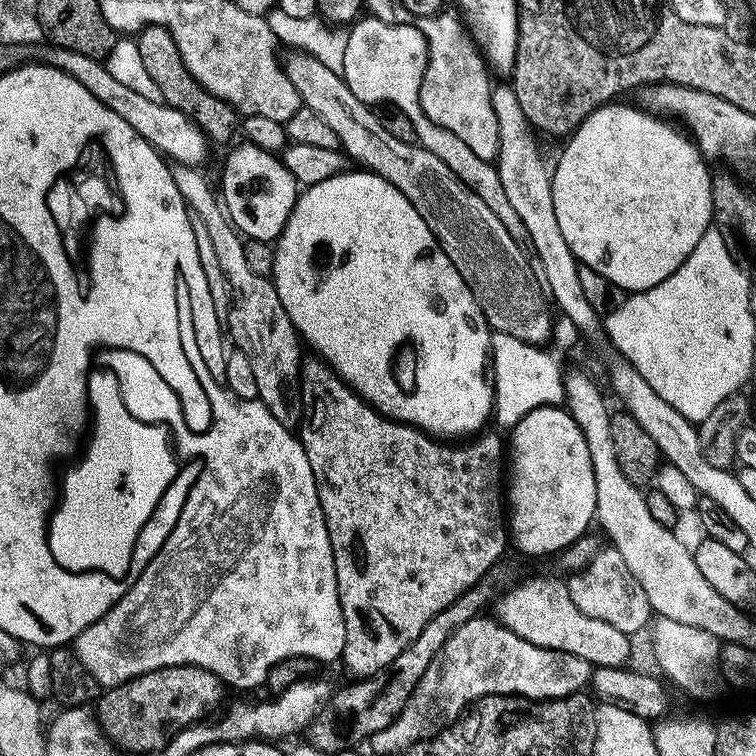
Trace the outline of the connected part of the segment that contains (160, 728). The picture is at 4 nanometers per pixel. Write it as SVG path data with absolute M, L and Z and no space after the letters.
M163 668L117 688L107 689L94 711L100 727L117 748L125 753L159 754L182 730L207 721L211 712L223 702L224 692L224 681L205 668Z

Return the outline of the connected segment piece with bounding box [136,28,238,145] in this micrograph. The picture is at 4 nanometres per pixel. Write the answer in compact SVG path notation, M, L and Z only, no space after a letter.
M146 28L139 33L136 44L136 52L140 55L140 64L144 67L146 75L152 79L152 84L157 88L159 99L168 104L172 110L182 110L184 116L189 116L195 124L207 134L213 145L233 143L232 135L236 132L236 120L238 113L231 108L222 98L210 94L201 86L194 74L186 66L182 58L182 50L178 50L178 42L165 28Z

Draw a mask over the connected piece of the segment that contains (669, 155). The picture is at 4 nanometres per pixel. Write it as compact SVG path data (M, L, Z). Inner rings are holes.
M613 102L599 108L589 120L584 121L576 129L574 135L567 141L569 143L568 149L561 154L560 165L555 165L552 177L554 207L557 211L558 223L562 228L562 235L569 243L570 250L573 251L576 259L585 269L593 268L598 275L605 276L610 283L625 288L625 293L628 294L651 292L653 288L669 280L688 261L690 254L694 254L698 242L702 242L702 238L714 224L712 215L712 181L714 176L713 173L708 173L709 161L704 153L683 131L680 133L678 129L663 124L663 122L668 123L663 119L637 108L627 108L624 102Z

